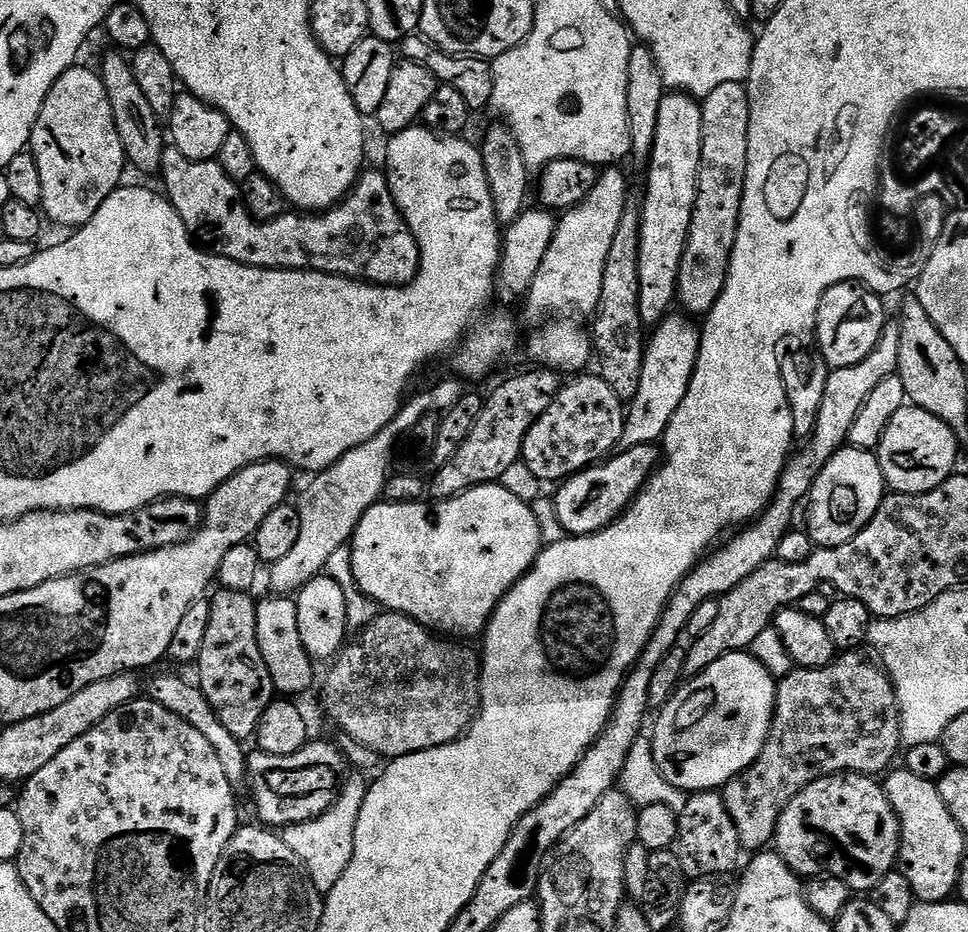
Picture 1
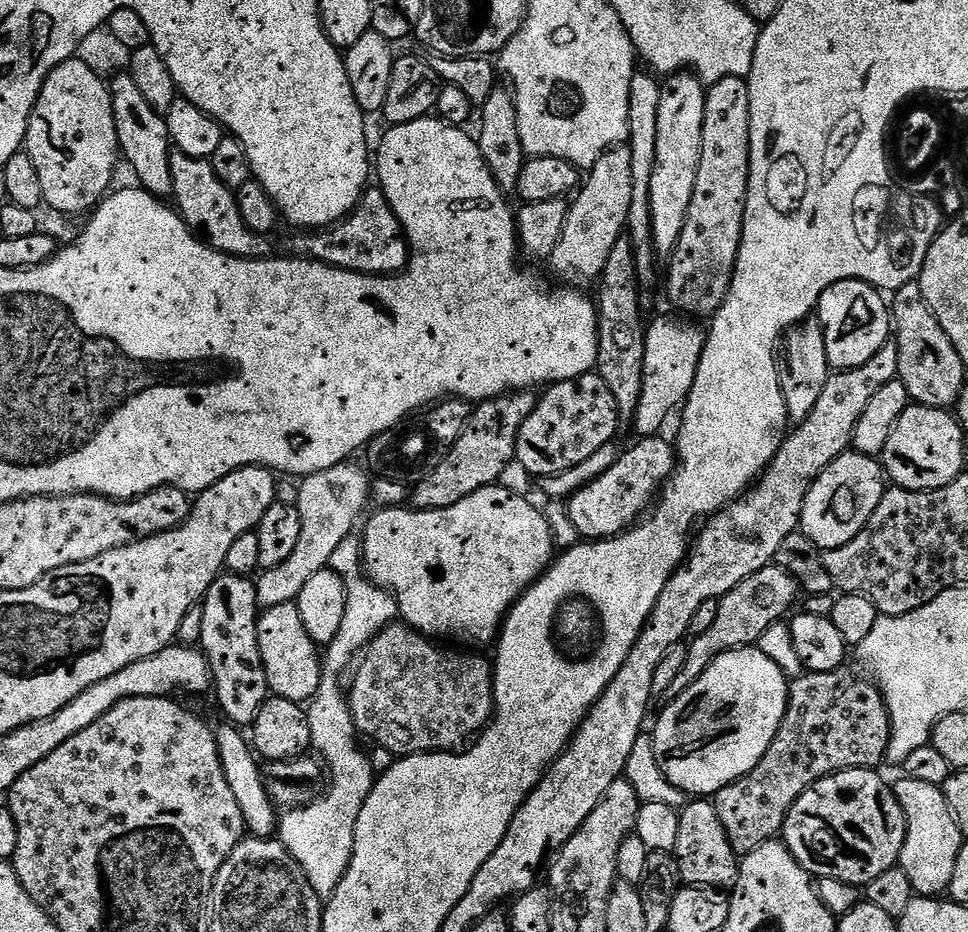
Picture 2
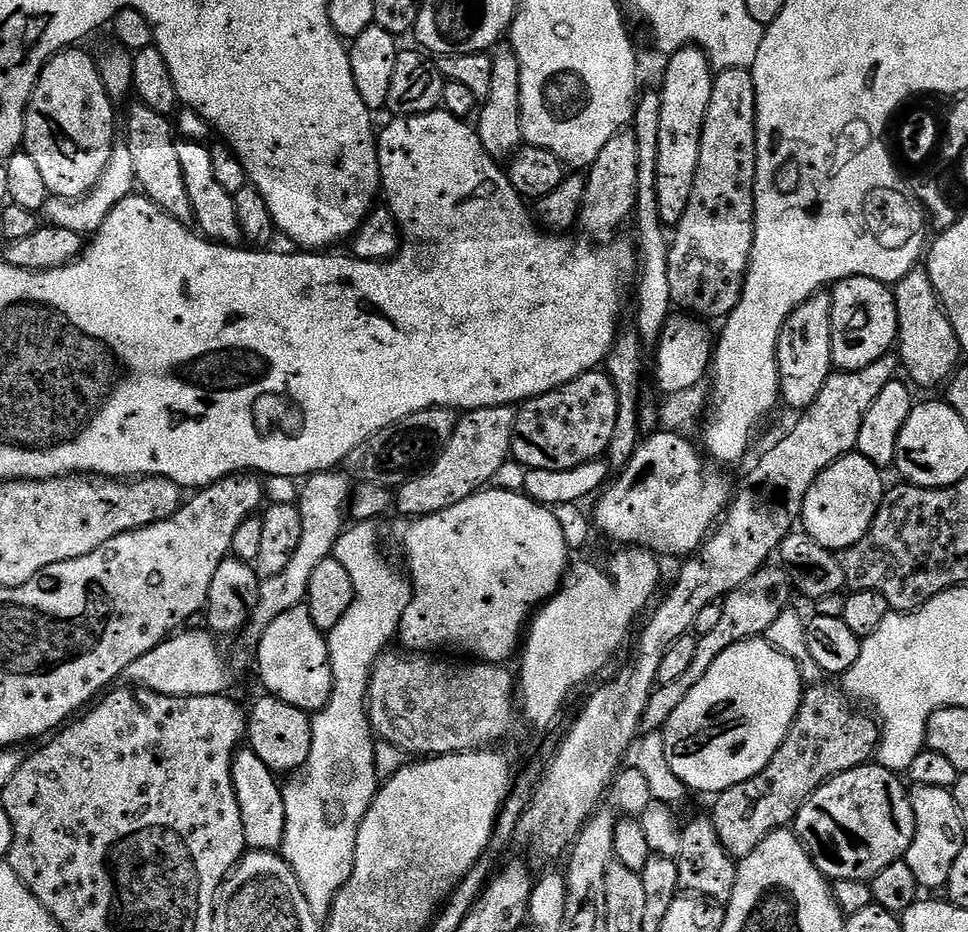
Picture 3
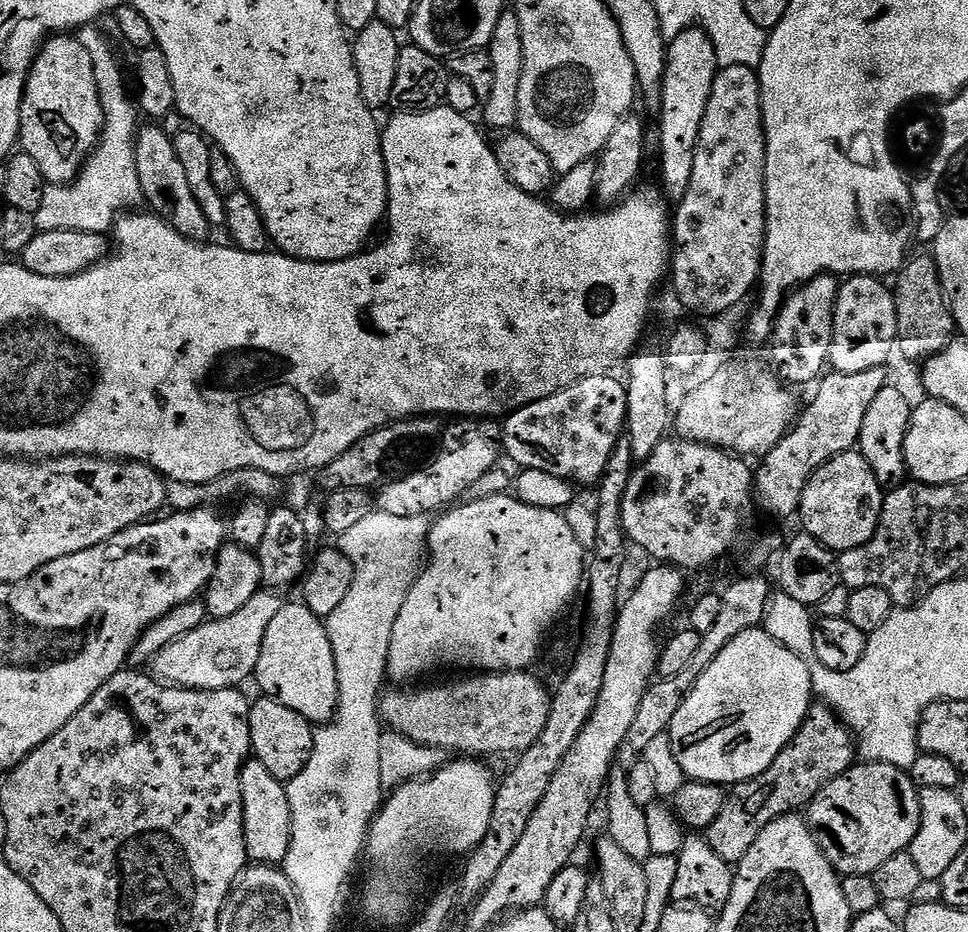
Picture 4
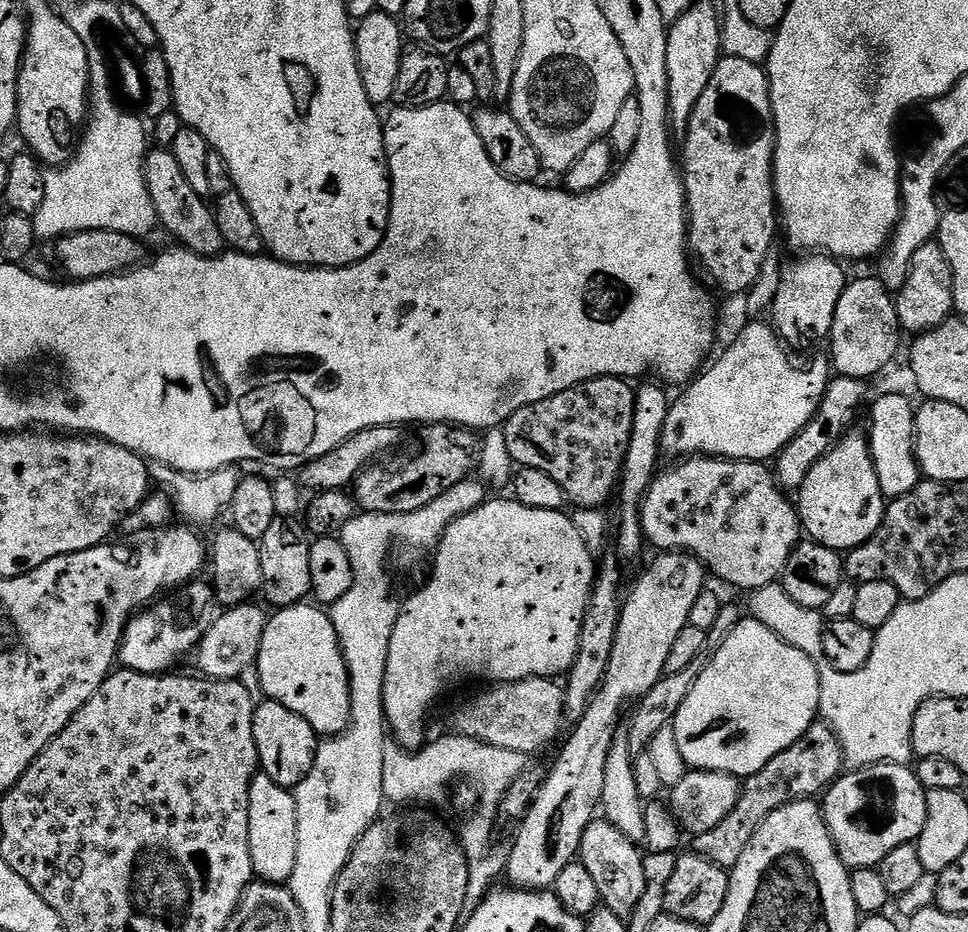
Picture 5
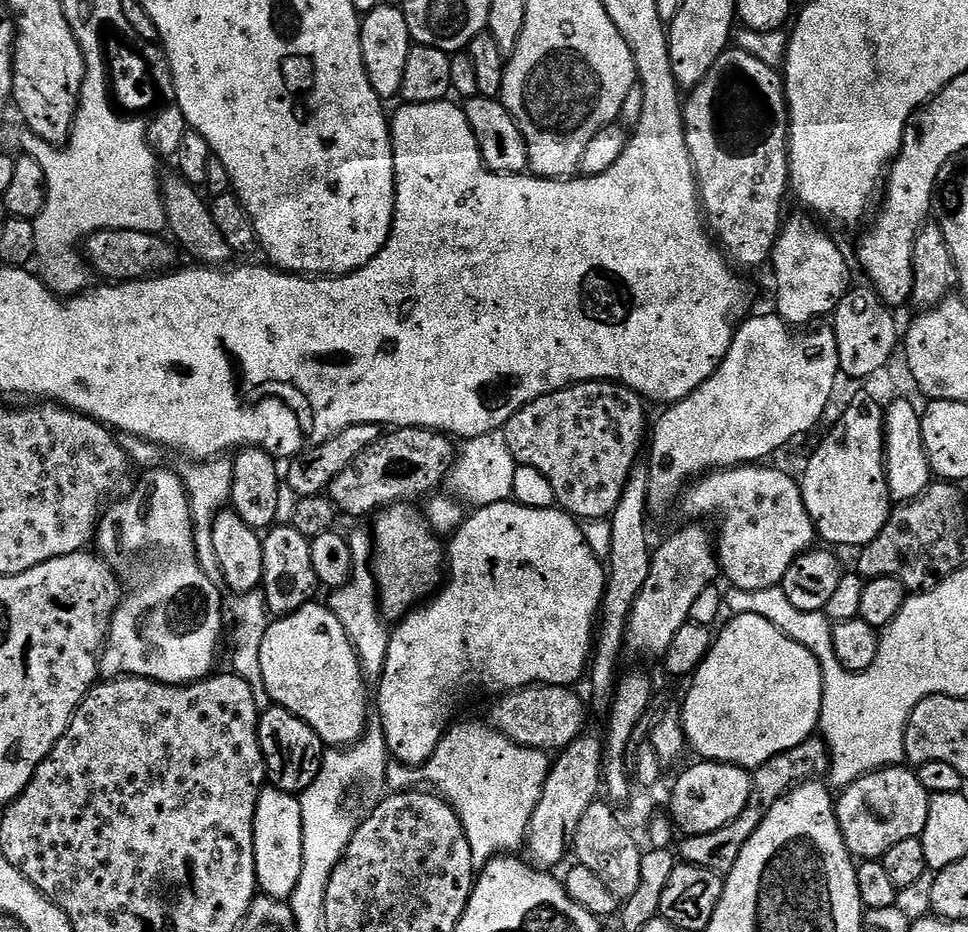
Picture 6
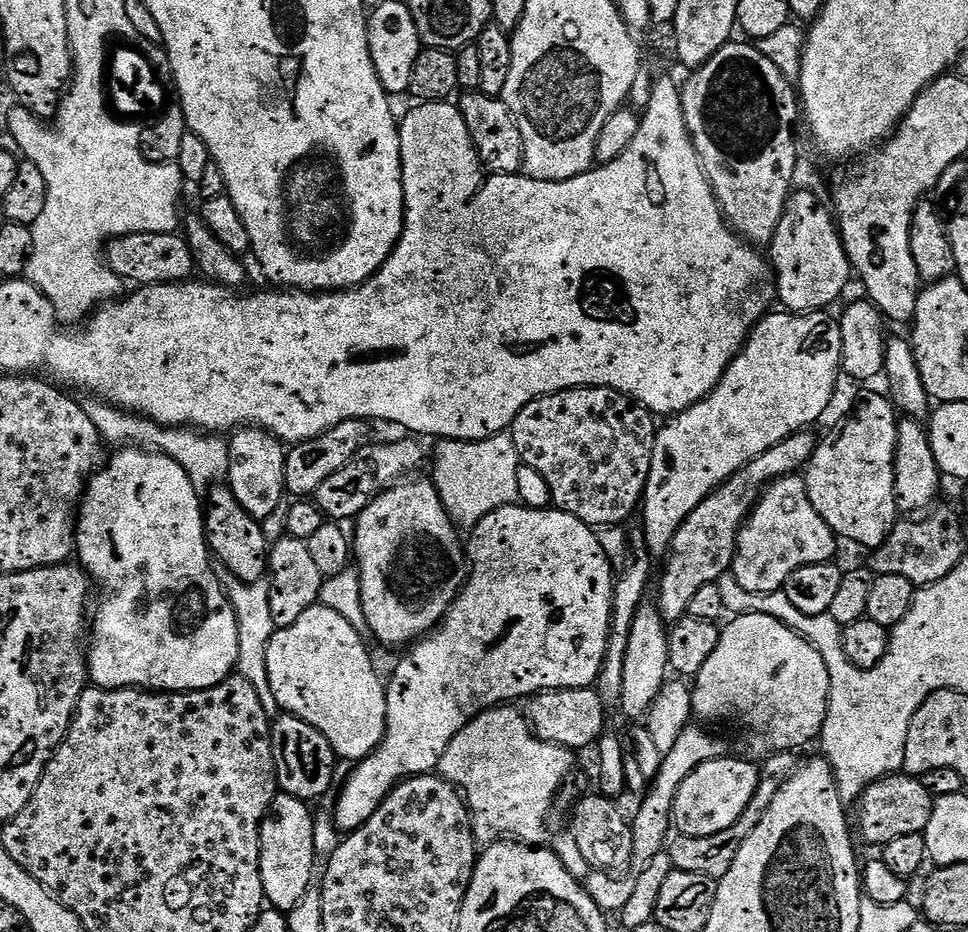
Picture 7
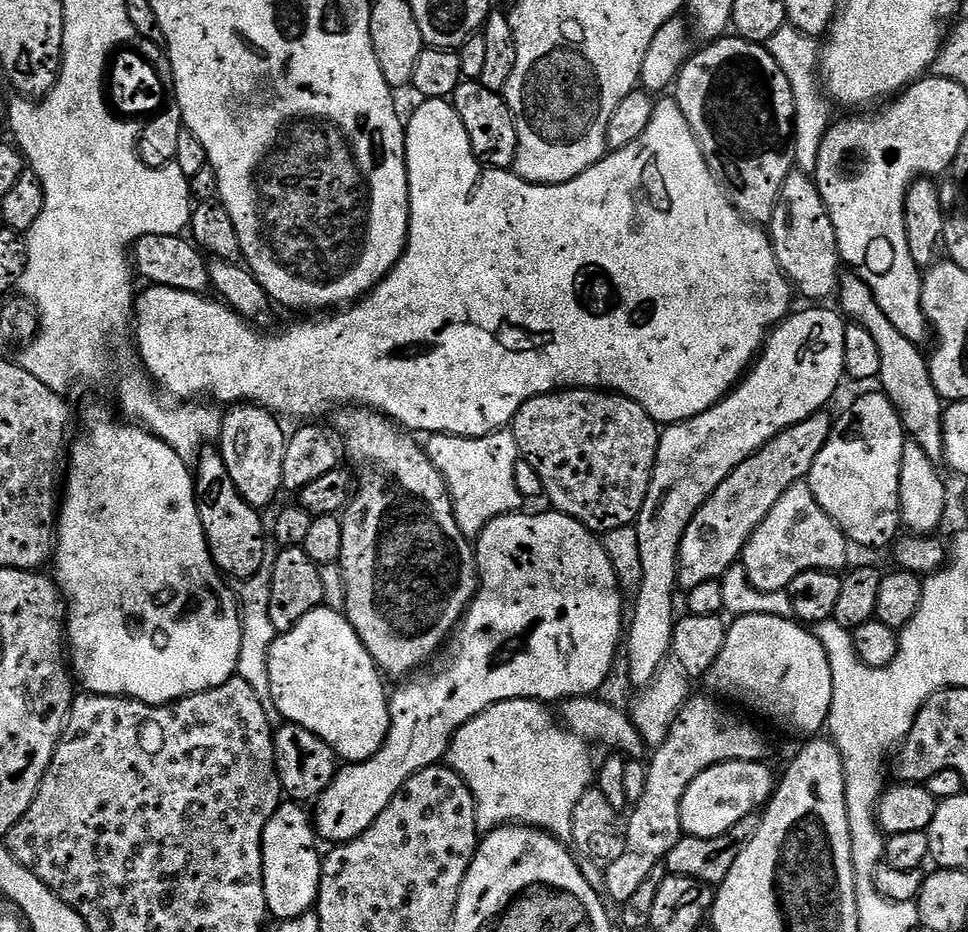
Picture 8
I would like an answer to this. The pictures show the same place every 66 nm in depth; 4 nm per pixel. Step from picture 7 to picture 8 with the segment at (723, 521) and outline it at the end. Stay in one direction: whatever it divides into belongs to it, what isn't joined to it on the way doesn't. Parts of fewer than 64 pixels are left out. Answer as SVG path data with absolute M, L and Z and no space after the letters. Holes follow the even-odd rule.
M827 411L815 412L810 418L798 422L792 428L782 430L782 434L774 437L766 446L762 446L746 462L742 462L733 470L724 481L710 494L710 498L694 514L690 526L686 526L686 534L682 534L680 543L680 583L681 589L687 590L694 586L702 586L702 582L720 580L730 570L733 564L743 557L744 547L752 531L770 514L774 502L795 484L807 481L810 470L814 466L814 458L818 458L818 450L826 446L832 433L833 417Z

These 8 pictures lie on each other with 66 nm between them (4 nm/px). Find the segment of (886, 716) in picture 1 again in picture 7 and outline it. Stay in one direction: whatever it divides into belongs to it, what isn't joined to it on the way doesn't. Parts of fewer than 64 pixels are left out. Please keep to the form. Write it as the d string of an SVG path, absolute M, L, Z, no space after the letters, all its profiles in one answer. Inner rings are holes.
M795 751L773 752L759 765L758 790L754 790L754 798L750 798L750 806L742 810L742 818L738 818L738 822L734 822L730 830L722 830L722 834L706 834L706 838L673 835L666 848L673 869L686 870L689 874L706 874L706 878L714 878L719 882L726 874L726 870L734 866L734 857L738 855L738 850L742 850L742 842L746 842L746 838L754 834L754 826L758 826L758 822L762 822L762 814L770 810L770 802L774 802L774 794L778 794L778 790L782 790L782 786L796 772L798 767L796 756Z

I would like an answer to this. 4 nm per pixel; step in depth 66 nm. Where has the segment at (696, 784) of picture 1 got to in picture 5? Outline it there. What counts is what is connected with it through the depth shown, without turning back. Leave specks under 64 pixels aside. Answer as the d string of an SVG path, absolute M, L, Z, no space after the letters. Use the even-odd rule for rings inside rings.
M742 618L704 665L694 690L670 727L689 769L725 772L737 778L758 774L770 758L782 754L820 714L820 679L814 662L755 618Z

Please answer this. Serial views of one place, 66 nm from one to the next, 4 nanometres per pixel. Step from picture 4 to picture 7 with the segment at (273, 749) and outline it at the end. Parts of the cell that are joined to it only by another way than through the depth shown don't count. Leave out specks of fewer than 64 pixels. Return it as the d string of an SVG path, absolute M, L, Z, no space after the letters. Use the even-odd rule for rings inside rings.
M280 714L271 721L272 753L276 767L276 783L279 791L286 796L293 796L305 802L313 802L332 784L336 776L338 757L336 751L302 718Z

